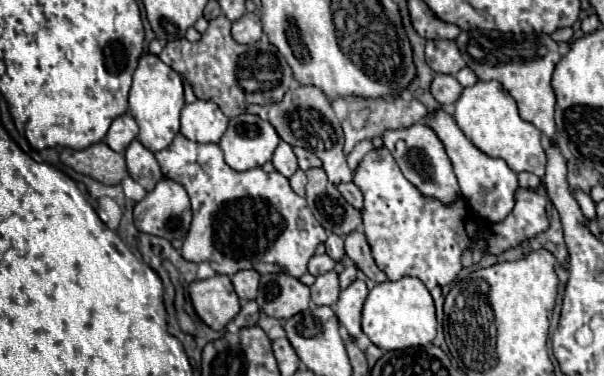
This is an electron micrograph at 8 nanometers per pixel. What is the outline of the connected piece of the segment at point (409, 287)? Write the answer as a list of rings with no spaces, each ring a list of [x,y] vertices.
[[[412,276],[400,278],[396,282],[376,284],[364,302],[362,310],[362,330],[382,350],[404,350],[412,346],[426,346],[436,336],[436,314],[434,302],[428,288]]]

